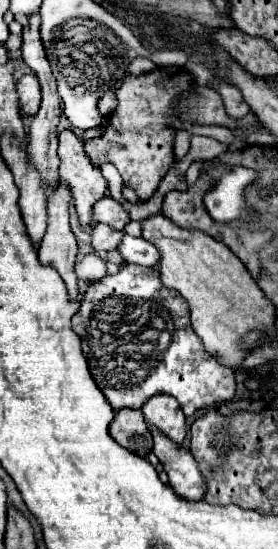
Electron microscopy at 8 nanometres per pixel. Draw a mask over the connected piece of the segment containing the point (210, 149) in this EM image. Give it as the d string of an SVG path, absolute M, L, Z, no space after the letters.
M193 135L190 140L190 150L182 159L175 161L176 169L184 177L193 161L215 159L221 153L226 152L229 146L209 137Z

